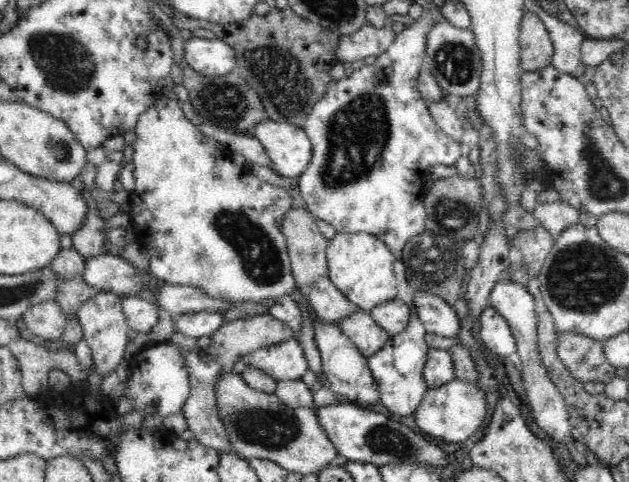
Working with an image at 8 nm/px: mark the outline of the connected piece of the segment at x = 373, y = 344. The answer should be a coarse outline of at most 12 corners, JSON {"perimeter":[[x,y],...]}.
{"perimeter":[[369,310],[336,323],[365,357],[391,341]]}

